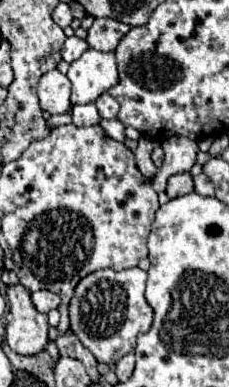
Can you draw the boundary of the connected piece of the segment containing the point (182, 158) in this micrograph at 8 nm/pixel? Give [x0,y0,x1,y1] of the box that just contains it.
[152,136,198,192]

